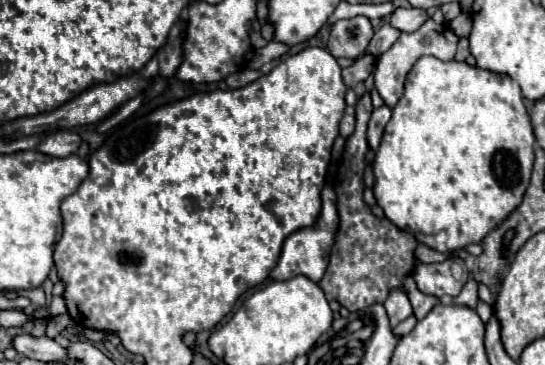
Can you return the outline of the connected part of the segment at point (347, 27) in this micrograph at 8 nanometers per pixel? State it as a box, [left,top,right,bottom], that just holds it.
[328,17,374,59]

